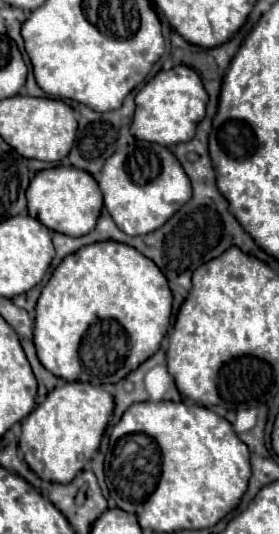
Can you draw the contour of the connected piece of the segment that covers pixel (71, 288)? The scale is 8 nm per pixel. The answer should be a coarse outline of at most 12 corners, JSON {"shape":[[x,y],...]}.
{"shape":[[95,242],[41,290],[35,348],[67,382],[117,384],[171,324],[167,278]]}

